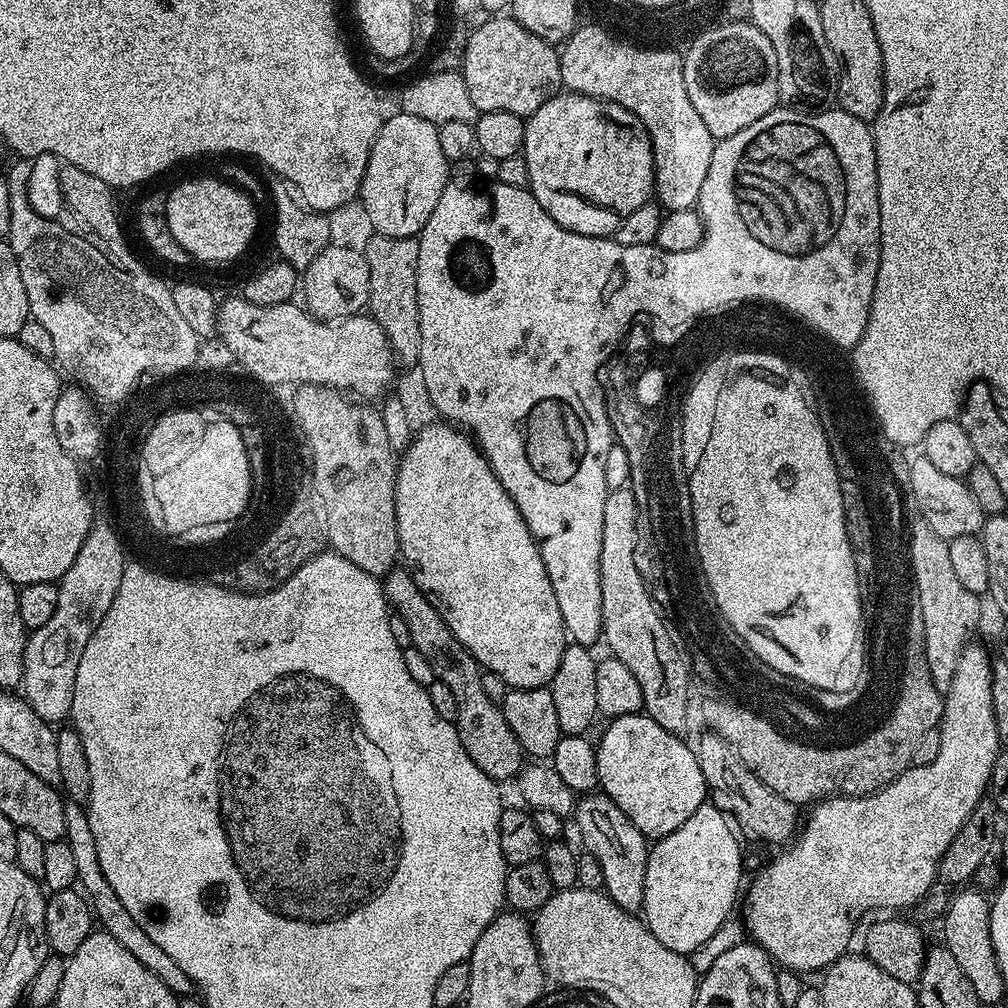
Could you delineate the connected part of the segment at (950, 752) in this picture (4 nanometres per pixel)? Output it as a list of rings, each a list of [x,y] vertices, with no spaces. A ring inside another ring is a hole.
[[[969,642],[964,645],[962,654],[958,658],[958,666],[954,666],[954,678],[948,684],[948,689],[943,693],[944,713],[938,725],[940,733],[940,745],[938,754],[934,762],[929,764],[916,764],[907,768],[894,782],[890,782],[885,788],[879,788],[877,792],[872,792],[868,796],[833,796],[829,799],[819,801],[811,809],[808,821],[803,821],[802,827],[797,831],[794,839],[780,852],[760,873],[756,876],[756,881],[752,885],[747,885],[748,905],[744,908],[742,923],[747,935],[761,948],[767,950],[769,956],[781,969],[788,969],[792,972],[805,974],[805,972],[823,973],[831,966],[837,958],[845,955],[849,951],[848,943],[852,940],[852,923],[863,914],[864,908],[908,908],[911,904],[919,905],[924,897],[933,891],[932,883],[938,880],[940,863],[950,846],[954,842],[954,834],[962,830],[966,818],[978,806],[980,800],[985,799],[990,788],[992,771],[996,757],[1002,751],[998,726],[994,718],[994,698],[992,697],[992,665],[993,661],[988,660],[988,652],[977,642]]]

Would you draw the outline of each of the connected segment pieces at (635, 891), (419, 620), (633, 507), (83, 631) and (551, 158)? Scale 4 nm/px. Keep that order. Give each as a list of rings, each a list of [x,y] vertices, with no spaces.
[[[603,794],[581,795],[574,809],[575,820],[580,840],[584,843],[583,851],[594,854],[598,866],[602,866],[603,891],[622,910],[639,913],[644,907],[649,841],[634,827],[630,818],[618,810],[616,803]]]
[[[397,566],[383,577],[382,583],[384,598],[388,601],[391,611],[400,616],[406,626],[410,626],[411,647],[418,649],[431,662],[436,679],[450,686],[450,691],[454,693],[454,723],[458,738],[462,746],[466,746],[466,754],[470,754],[474,766],[478,766],[478,770],[482,770],[482,774],[486,774],[491,780],[505,782],[504,780],[510,779],[511,776],[513,779],[525,763],[526,754],[518,738],[514,738],[514,730],[510,730],[506,722],[503,707],[492,700],[486,690],[482,690],[480,665],[464,649],[462,642],[454,638],[450,626],[446,626],[446,622],[428,601],[428,597],[420,593],[420,587],[414,582],[411,571]]]
[[[613,488],[606,498],[606,511],[602,513],[602,558],[600,559],[600,577],[602,578],[602,633],[603,643],[608,643],[608,648],[615,659],[622,662],[622,666],[626,666],[626,670],[630,670],[630,674],[634,674],[634,678],[638,678],[638,686],[642,686],[642,698],[644,699],[643,711],[652,717],[654,722],[658,722],[658,726],[662,726],[662,730],[684,734],[688,728],[688,708],[690,712],[690,664],[686,659],[685,653],[682,651],[681,645],[672,641],[672,636],[668,633],[668,628],[664,625],[664,620],[660,617],[660,612],[656,609],[656,604],[652,601],[652,596],[648,593],[649,585],[642,578],[642,574],[635,565],[635,558],[638,555],[638,545],[642,540],[640,535],[640,510],[641,505],[630,497],[631,490],[627,488]]]
[[[108,528],[90,529],[86,542],[82,542],[82,550],[78,550],[78,558],[74,558],[70,570],[66,570],[58,582],[58,606],[53,617],[28,635],[20,686],[34,712],[48,723],[61,723],[60,720],[65,721],[71,715],[78,663],[93,630],[116,602],[114,594],[119,583],[117,574],[120,573],[120,553],[123,551],[122,542],[118,542],[117,536],[112,536]]]
[[[567,90],[550,97],[524,121],[526,166],[530,166],[528,188],[532,196],[566,230],[583,236],[611,237],[626,214],[634,214],[638,206],[653,199],[656,167],[652,143],[642,122],[630,110],[609,100],[595,100]]]

